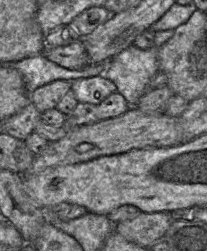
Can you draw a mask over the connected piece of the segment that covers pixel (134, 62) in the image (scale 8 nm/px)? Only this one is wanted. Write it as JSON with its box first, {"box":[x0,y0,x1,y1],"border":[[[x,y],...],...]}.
{"box":[104,30,174,107],"border":[[[174,30],[154,33],[154,45],[140,49],[133,44],[111,59],[104,77],[111,80],[117,92],[124,96],[131,107],[137,107],[140,98],[149,89],[150,79],[159,71],[159,48],[174,34]]]}

